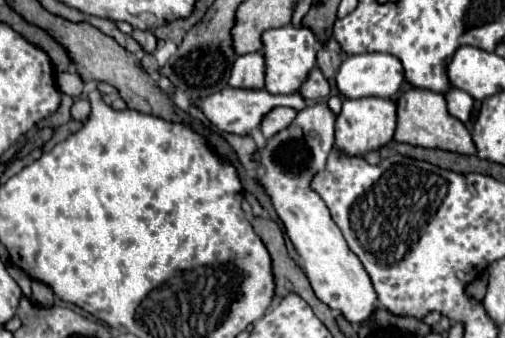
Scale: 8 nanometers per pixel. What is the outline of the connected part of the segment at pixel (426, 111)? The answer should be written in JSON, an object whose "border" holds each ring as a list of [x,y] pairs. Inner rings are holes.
{"border":[[[409,89],[397,101],[397,131],[393,139],[399,143],[429,147],[429,149],[443,149],[443,151],[453,151],[461,155],[475,155],[475,143],[467,127],[459,119],[449,115],[445,97],[429,89]]]}

